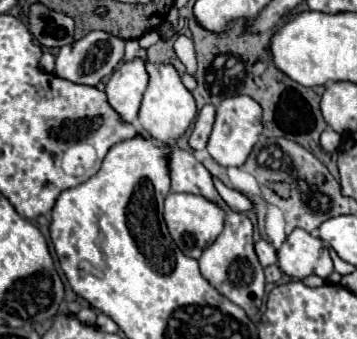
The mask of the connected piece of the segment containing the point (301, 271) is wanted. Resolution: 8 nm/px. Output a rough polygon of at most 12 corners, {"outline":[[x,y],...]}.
{"outline":[[295,228],[277,250],[277,266],[295,280],[327,278],[325,244]]}

